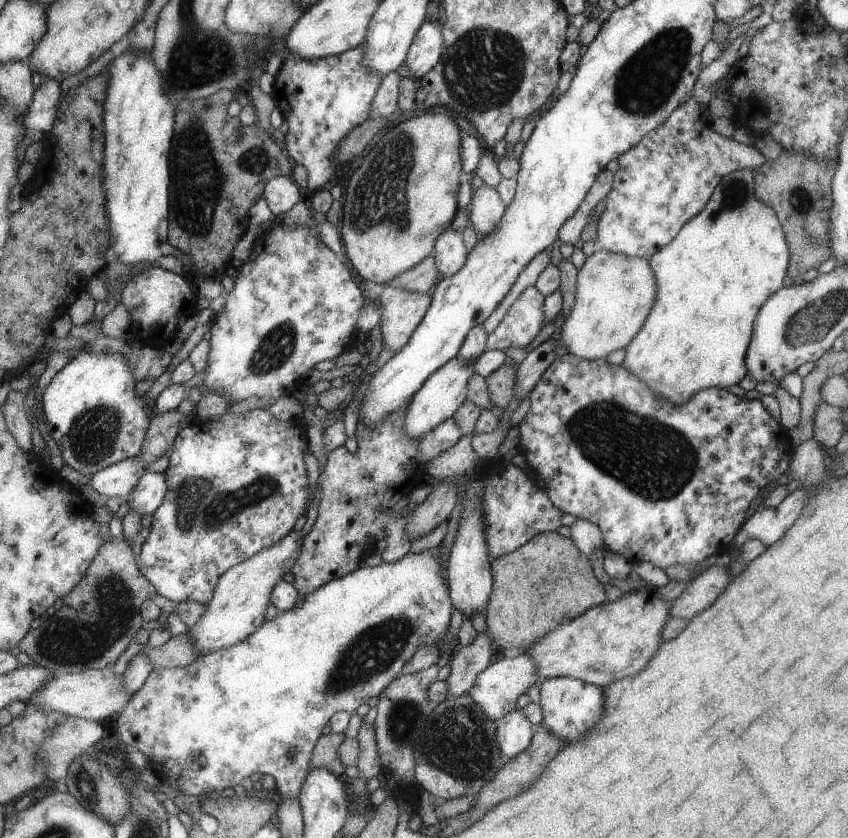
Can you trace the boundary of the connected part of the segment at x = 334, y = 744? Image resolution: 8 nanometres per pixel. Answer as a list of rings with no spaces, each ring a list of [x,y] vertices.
[[[330,732],[324,736],[320,736],[313,748],[307,772],[315,770],[315,768],[325,768],[325,770],[333,772],[335,776],[343,778],[344,766],[341,760],[339,760],[339,756],[337,756],[337,748],[339,748],[343,739],[343,733]]]

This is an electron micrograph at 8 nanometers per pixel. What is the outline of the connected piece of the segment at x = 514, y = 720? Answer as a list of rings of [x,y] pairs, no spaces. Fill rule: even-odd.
[[[513,709],[496,720],[499,752],[505,758],[513,758],[529,746],[534,726],[521,714],[521,710]]]

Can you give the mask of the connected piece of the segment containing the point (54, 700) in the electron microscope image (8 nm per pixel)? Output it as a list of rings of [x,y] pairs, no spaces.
[[[111,666],[71,674],[55,671],[55,674],[43,684],[43,688],[31,696],[29,703],[43,706],[43,710],[61,712],[65,715],[83,717],[101,723],[107,718],[123,712],[123,708],[131,701],[132,695],[127,690],[127,686],[123,686],[123,682],[125,682],[123,675],[115,674]]]

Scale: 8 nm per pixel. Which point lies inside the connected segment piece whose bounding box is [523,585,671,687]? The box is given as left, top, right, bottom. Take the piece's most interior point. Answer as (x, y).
(613, 640)

